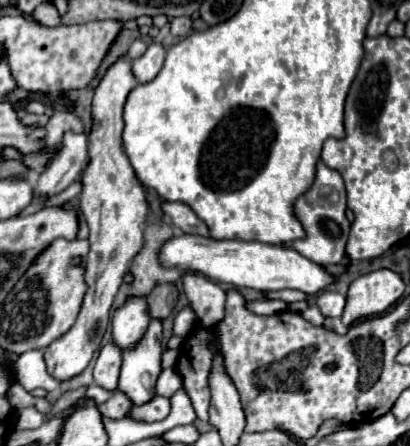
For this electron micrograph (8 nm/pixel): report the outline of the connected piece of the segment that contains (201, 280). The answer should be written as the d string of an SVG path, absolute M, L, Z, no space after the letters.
M184 274L184 292L192 310L198 314L198 322L204 330L212 332L224 318L226 292L212 280L196 274Z

